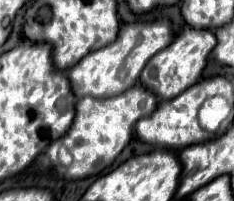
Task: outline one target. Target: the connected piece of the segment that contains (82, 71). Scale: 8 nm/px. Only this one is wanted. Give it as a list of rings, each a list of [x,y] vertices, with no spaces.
[[[158,17],[154,21],[122,23],[114,43],[110,43],[98,51],[92,51],[90,55],[82,57],[82,61],[78,61],[72,69],[68,69],[72,91],[76,93],[78,99],[82,99],[84,95],[114,97],[114,95],[126,91],[128,87],[132,87],[138,81],[148,59],[152,55],[156,55],[160,49],[168,47],[172,43],[172,39],[174,39],[172,23],[166,17]]]

